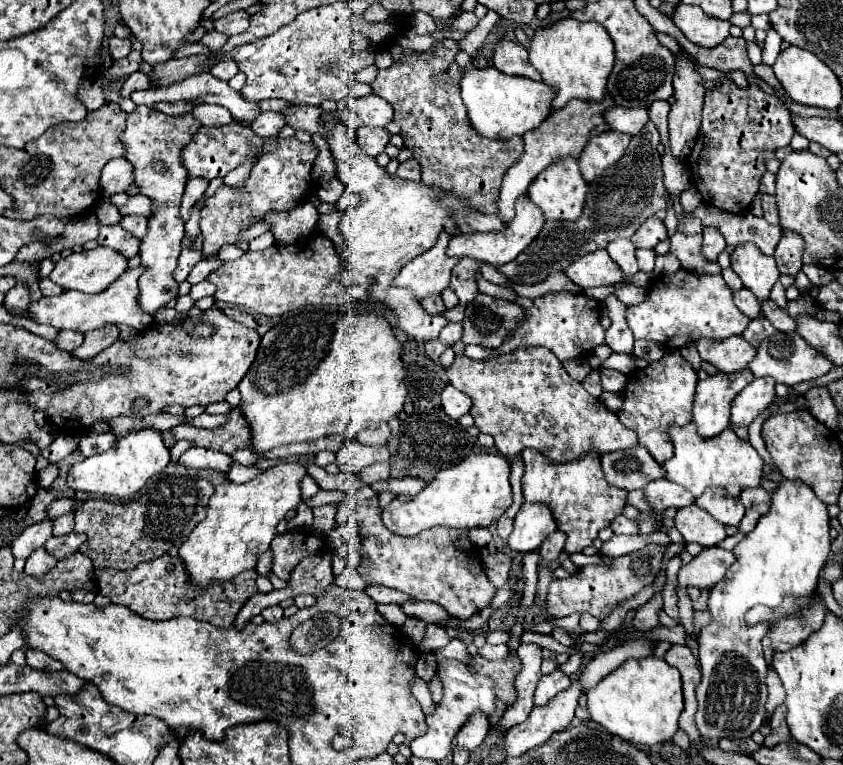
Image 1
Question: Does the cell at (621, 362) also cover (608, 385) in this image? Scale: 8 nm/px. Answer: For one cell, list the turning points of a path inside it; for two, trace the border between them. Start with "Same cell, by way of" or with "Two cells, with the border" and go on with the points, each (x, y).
Two cells, with the border (600, 370), (612, 369), (615, 371), (620, 371), (621, 373), (624, 373), (628, 376)

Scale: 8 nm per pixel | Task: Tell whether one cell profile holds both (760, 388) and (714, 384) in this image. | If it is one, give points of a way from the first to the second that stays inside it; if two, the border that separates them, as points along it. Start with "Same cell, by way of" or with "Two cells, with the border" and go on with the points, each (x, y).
Two cells, with the border (731, 425), (730, 408), (732, 402), (756, 378)

